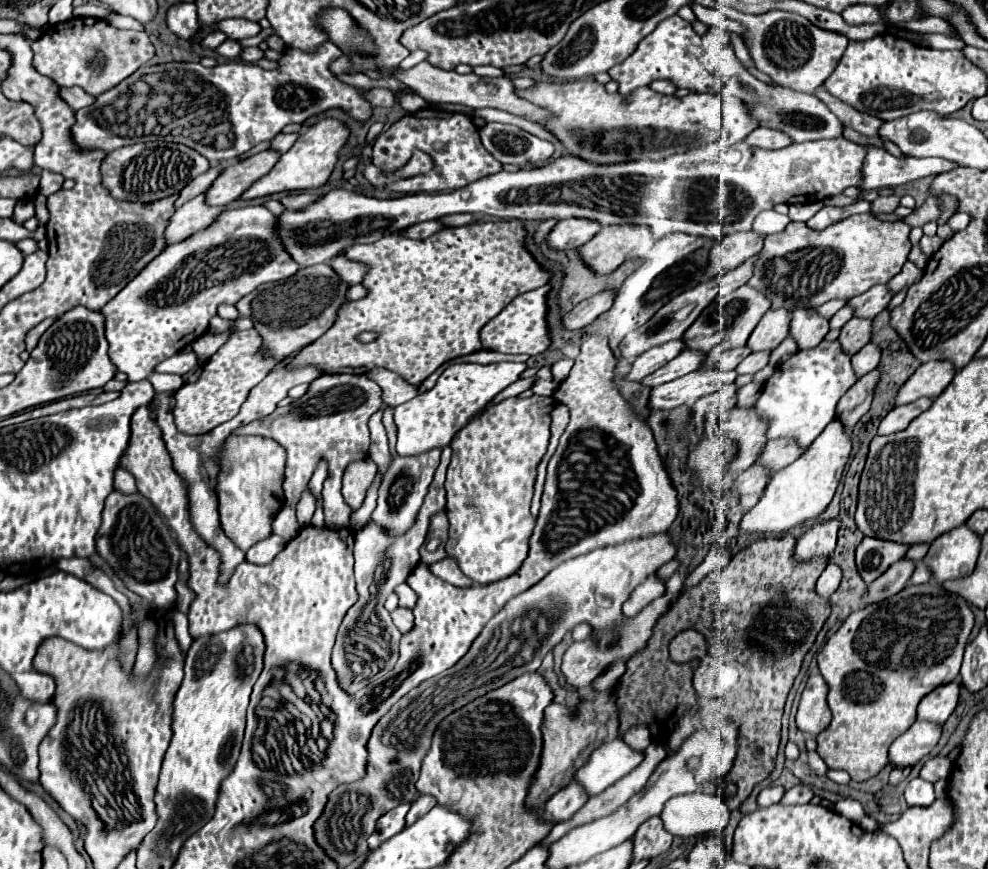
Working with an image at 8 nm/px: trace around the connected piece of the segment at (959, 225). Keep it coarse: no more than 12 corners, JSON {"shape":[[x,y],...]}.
{"shape":[[958,212],[950,218],[948,226],[960,232],[968,226],[970,216]]}

